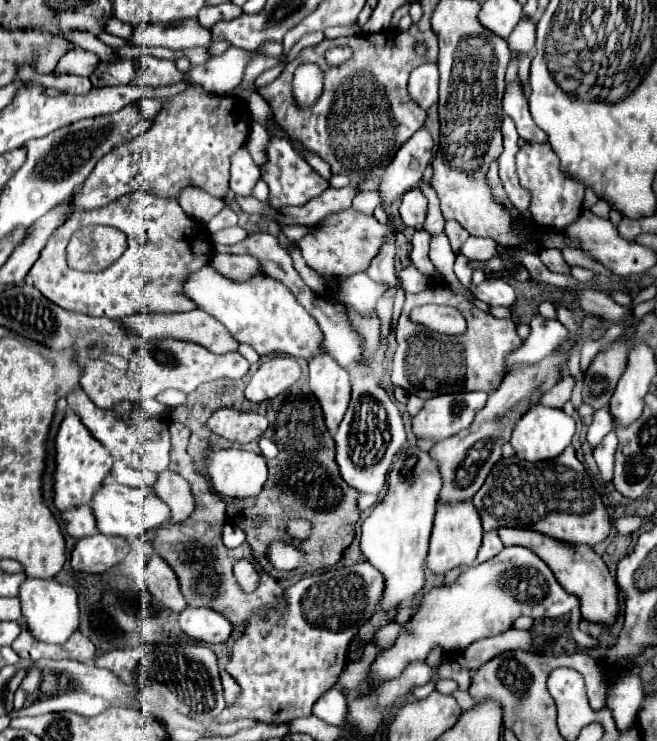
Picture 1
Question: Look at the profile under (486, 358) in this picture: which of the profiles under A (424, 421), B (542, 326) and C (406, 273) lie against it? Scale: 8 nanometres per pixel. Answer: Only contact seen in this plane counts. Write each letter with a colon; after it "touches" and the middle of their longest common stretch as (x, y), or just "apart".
A: touches (458, 392)
B: touches (512, 352)
C: touches (421, 291)

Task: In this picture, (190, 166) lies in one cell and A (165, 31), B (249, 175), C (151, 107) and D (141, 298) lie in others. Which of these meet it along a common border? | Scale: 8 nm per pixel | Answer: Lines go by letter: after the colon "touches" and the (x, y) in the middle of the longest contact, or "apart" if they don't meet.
A: apart
B: touches (229, 164)
C: touches (161, 109)
D: touches (97, 208)

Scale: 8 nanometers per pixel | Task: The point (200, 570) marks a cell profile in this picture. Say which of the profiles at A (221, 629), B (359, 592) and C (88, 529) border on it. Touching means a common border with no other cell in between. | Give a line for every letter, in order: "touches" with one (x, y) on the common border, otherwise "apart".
A: touches (215, 610)
B: touches (262, 615)
C: apart

